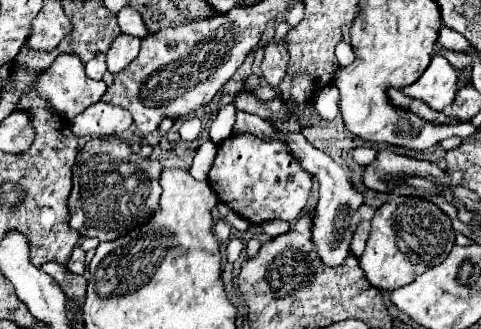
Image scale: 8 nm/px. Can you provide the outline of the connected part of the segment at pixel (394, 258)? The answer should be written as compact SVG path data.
M400 196L396 202L386 202L372 218L372 232L360 266L368 282L380 290L394 290L410 284L428 268L444 262L454 246L454 230L450 218L432 202L418 196Z

